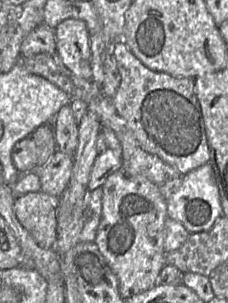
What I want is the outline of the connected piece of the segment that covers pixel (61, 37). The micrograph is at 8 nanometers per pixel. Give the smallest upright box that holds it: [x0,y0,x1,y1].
[54,18,91,80]

